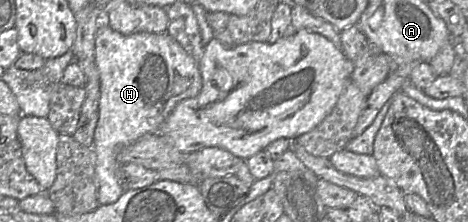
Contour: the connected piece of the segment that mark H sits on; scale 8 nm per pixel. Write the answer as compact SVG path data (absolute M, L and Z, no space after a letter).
M105 22L98 27L95 37L95 60L100 75L98 121L95 128L93 150L96 154L97 197L99 205L115 203L124 193L119 171L118 153L136 140L150 133L159 133L177 104L196 97L202 88L202 77L196 62L178 42L165 33L139 32L123 35Z

